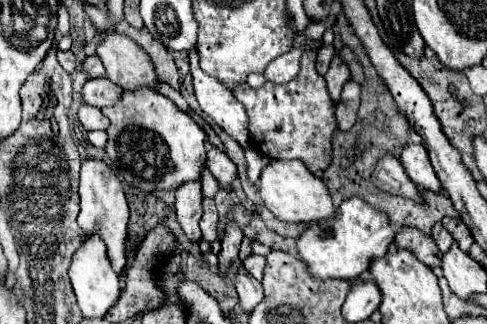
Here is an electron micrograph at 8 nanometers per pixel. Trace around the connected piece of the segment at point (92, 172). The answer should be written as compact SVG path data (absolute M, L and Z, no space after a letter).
M87 159L87 161L81 163L79 195L81 195L81 213L77 217L79 227L83 229L85 235L91 235L91 233L99 233L101 235L101 239L103 239L103 243L107 247L107 257L111 261L111 267L115 269L117 275L123 275L125 267L127 267L129 207L127 207L125 193L123 193L119 177L113 173L113 169L107 163Z

